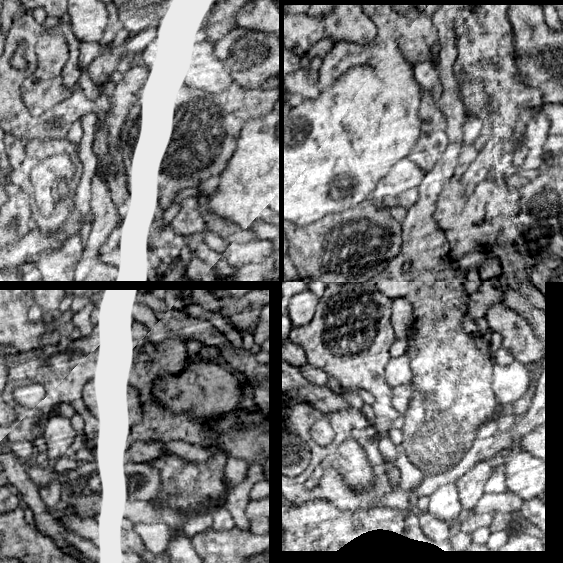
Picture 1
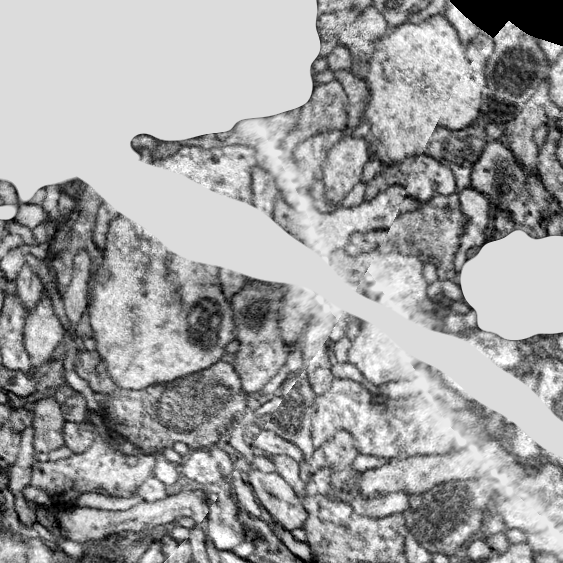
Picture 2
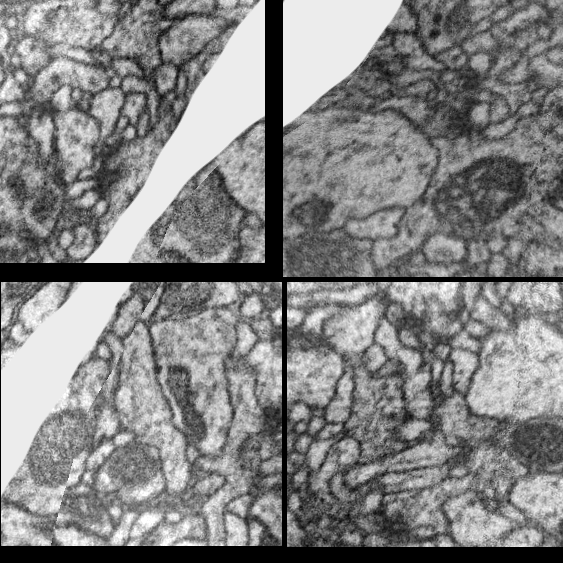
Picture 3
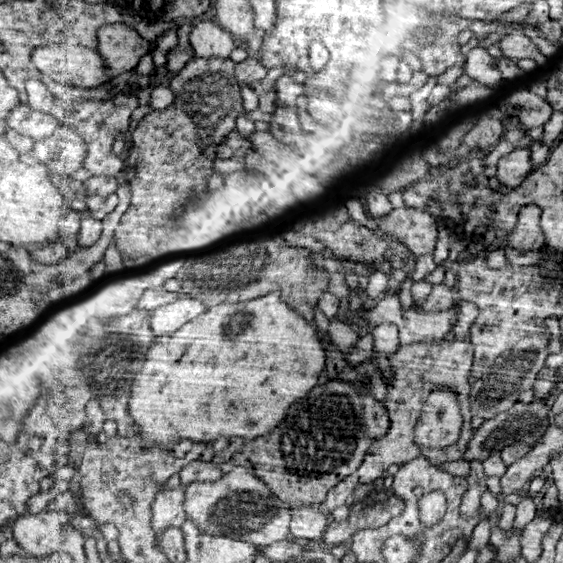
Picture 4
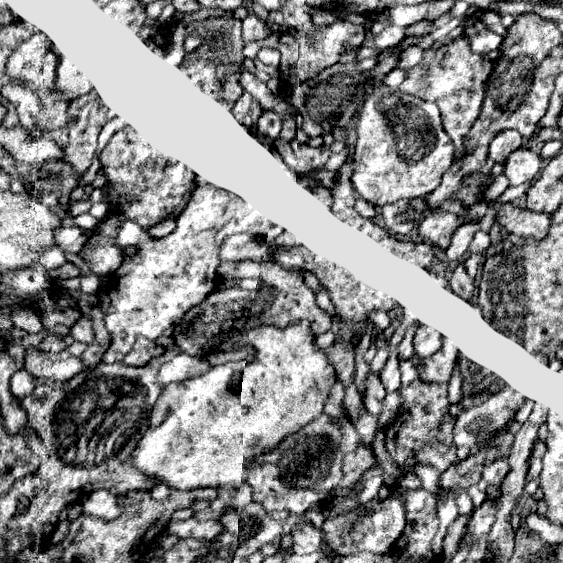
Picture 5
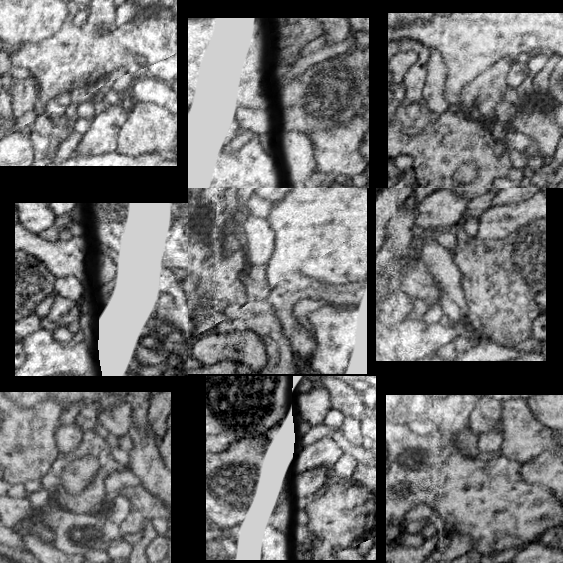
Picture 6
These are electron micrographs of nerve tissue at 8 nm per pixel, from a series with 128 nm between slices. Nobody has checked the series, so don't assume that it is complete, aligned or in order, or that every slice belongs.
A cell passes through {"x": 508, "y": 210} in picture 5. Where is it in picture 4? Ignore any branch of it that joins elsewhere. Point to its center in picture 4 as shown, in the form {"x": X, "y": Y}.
{"x": 529, "y": 236}

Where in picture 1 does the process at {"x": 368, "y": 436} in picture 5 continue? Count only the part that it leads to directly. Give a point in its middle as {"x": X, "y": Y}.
{"x": 338, "y": 253}

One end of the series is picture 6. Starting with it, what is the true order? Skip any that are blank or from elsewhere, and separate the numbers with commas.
6, 1, 4, 5, 3, 2

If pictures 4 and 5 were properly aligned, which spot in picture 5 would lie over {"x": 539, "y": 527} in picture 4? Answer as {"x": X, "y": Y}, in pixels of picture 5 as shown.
{"x": 529, "y": 550}

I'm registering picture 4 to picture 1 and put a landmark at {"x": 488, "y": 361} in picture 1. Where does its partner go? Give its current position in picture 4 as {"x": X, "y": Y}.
{"x": 126, "y": 155}

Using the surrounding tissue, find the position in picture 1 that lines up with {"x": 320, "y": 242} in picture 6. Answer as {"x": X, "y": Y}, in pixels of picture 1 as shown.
{"x": 379, "y": 99}

